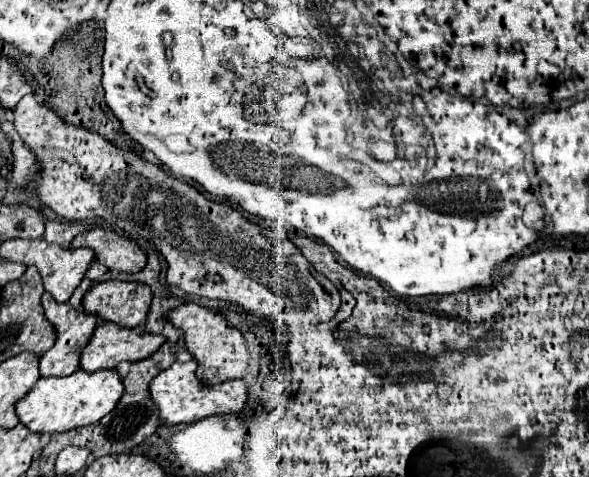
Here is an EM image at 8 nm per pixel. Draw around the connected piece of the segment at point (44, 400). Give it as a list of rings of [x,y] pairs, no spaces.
[[[76,370],[64,378],[40,378],[34,388],[16,402],[16,416],[18,420],[30,430],[38,434],[58,434],[68,432],[72,428],[88,426],[98,422],[102,416],[116,406],[124,392],[122,380],[116,370],[98,370],[98,372],[84,372]]]

